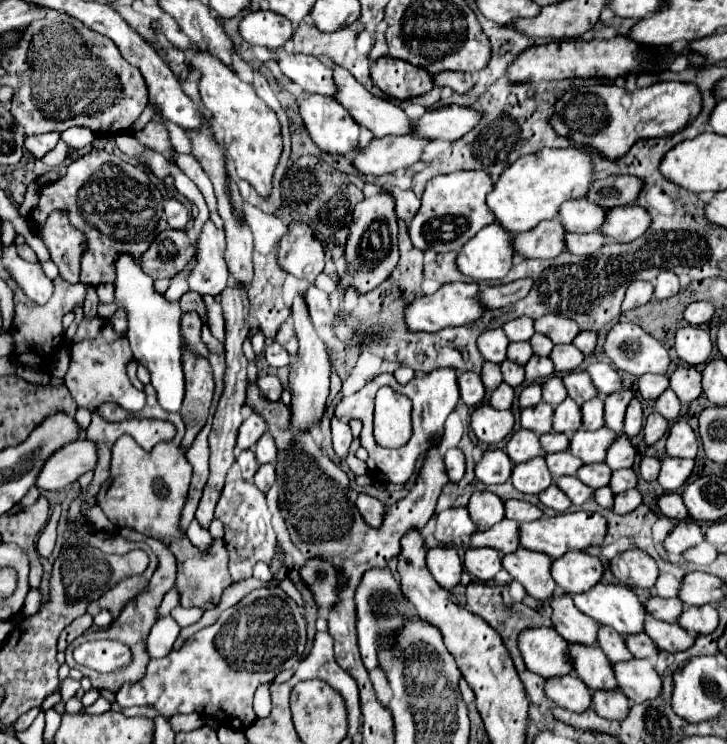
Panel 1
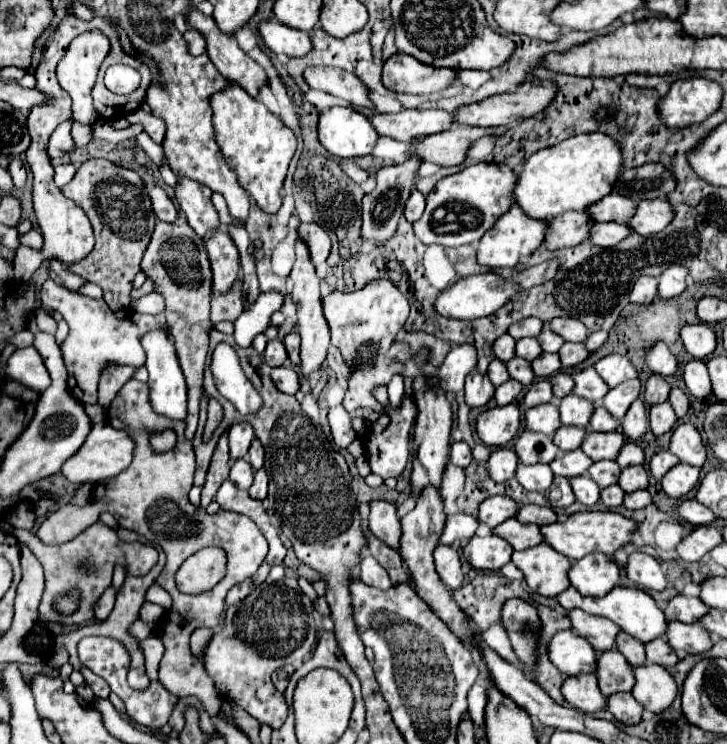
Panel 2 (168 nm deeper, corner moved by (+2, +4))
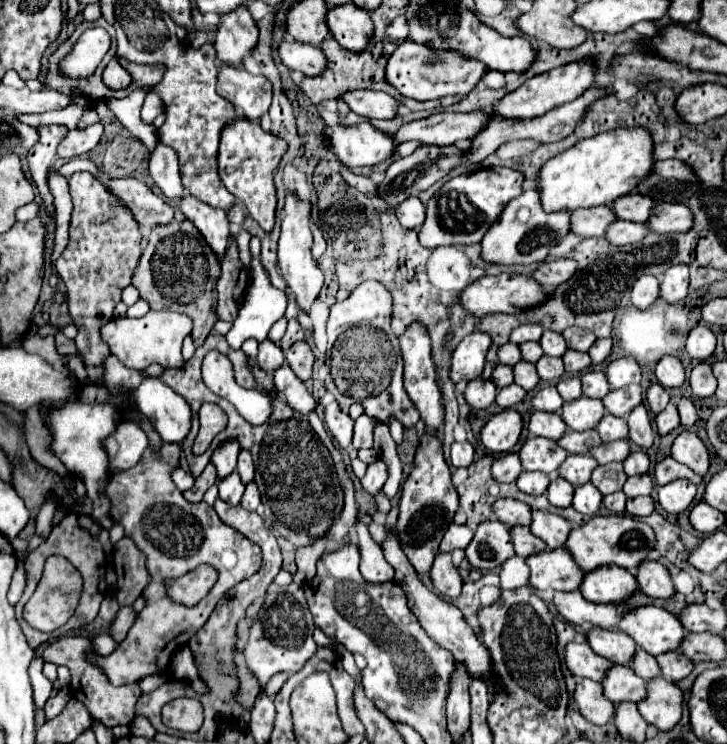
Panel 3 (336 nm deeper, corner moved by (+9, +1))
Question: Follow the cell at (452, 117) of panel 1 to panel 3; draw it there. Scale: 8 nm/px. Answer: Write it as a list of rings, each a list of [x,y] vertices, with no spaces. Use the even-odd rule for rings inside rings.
[[[578,61],[578,63],[564,65],[564,67],[556,67],[552,71],[546,71],[546,73],[526,79],[516,91],[512,91],[506,97],[502,97],[500,101],[496,101],[490,109],[490,115],[502,117],[502,119],[532,119],[532,117],[538,117],[558,105],[574,101],[588,87],[592,87],[592,83],[594,83],[594,69],[588,61]]]

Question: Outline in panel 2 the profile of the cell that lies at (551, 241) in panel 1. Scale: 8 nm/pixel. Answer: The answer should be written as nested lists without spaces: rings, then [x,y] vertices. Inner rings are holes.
[[[565,212],[549,220],[549,230],[545,236],[545,246],[549,250],[563,246],[577,246],[589,238],[589,226],[593,220],[589,212]]]

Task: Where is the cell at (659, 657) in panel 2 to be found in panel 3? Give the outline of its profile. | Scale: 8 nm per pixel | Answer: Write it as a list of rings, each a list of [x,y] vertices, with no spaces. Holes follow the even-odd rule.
[[[678,651],[662,653],[662,655],[656,657],[656,661],[658,661],[658,665],[660,665],[662,677],[668,677],[668,679],[672,679],[672,681],[684,679],[684,677],[692,671],[692,667],[694,667],[694,663],[688,661],[688,659],[686,659],[682,653],[678,653]],[[688,665],[690,665],[690,669],[688,669]]]

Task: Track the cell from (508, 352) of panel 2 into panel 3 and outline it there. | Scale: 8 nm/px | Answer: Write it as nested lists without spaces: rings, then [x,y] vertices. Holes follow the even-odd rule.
[[[504,343],[500,349],[498,349],[498,361],[504,363],[504,365],[516,365],[516,361],[522,359],[520,353],[518,353],[518,345],[514,343]]]

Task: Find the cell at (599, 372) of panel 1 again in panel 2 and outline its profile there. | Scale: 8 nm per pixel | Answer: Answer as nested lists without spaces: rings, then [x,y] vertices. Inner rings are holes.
[[[611,354],[611,356],[601,358],[595,364],[595,370],[609,384],[609,388],[615,388],[617,384],[621,384],[629,378],[637,378],[637,370],[631,364],[631,360],[627,356],[621,356],[621,354]]]

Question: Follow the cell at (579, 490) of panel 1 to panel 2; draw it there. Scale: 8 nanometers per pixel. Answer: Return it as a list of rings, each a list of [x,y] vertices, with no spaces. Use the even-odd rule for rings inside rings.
[[[577,476],[577,478],[573,478],[571,486],[573,486],[573,492],[575,492],[577,500],[581,504],[585,504],[585,506],[593,506],[601,498],[601,488],[589,476]]]

